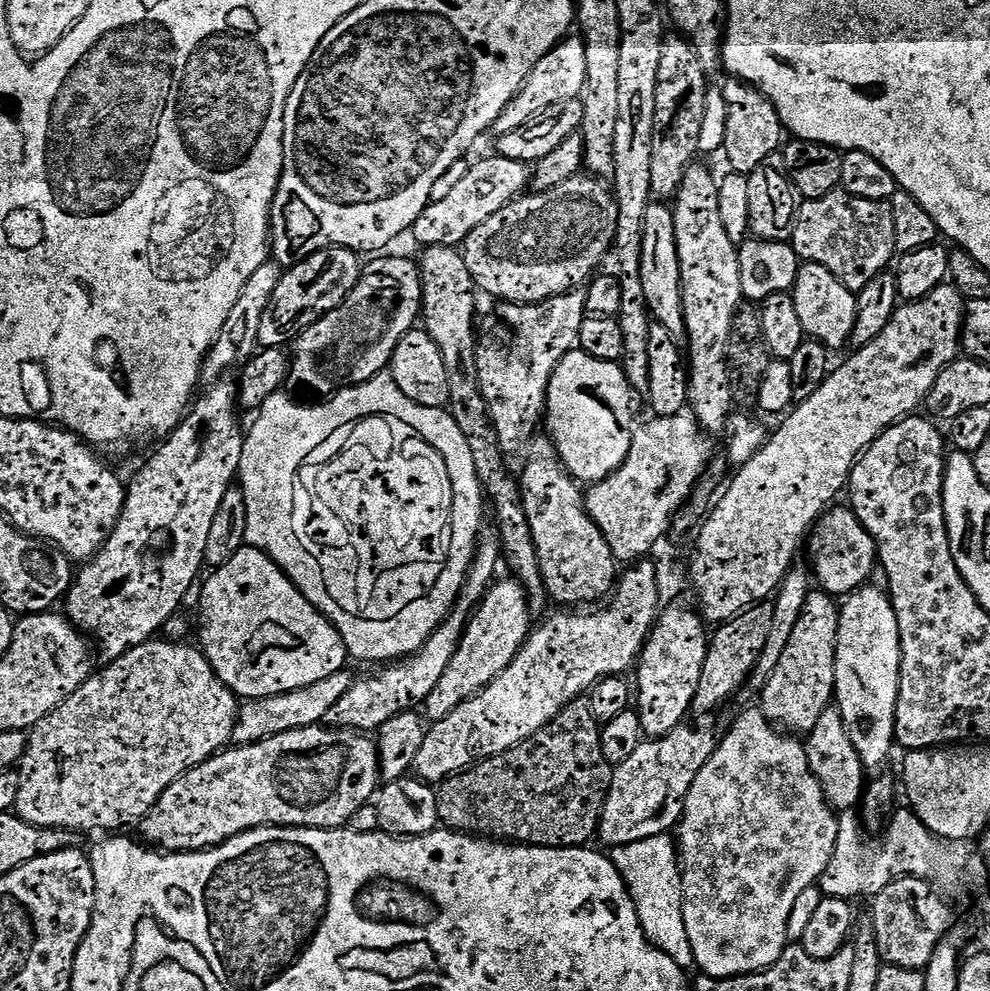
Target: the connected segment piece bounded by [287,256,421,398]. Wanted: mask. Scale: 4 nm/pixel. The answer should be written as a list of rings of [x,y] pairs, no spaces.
[[[384,256],[369,264],[367,261],[363,265],[360,280],[346,299],[292,341],[287,383],[296,388],[305,388],[308,392],[317,392],[320,398],[331,398],[343,389],[365,384],[391,365],[398,342],[417,327],[420,315],[420,270],[417,261],[407,260],[404,256]]]

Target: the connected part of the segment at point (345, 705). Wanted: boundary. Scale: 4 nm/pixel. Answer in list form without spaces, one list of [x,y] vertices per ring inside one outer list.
[[[456,602],[447,618],[431,633],[427,643],[419,651],[395,664],[383,667],[386,669],[377,678],[370,678],[362,682],[355,681],[350,690],[338,700],[337,705],[327,711],[323,723],[336,730],[368,734],[371,733],[370,730],[379,731],[382,725],[397,714],[409,711],[412,707],[423,703],[431,690],[434,690],[439,679],[442,678],[446,666],[456,653],[456,647],[464,636],[472,613],[471,610],[462,610]]]

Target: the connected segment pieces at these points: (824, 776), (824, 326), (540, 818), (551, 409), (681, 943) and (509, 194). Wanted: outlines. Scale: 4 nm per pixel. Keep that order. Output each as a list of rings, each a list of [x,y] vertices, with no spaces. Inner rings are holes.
[[[829,706],[820,715],[811,732],[807,733],[806,747],[810,770],[820,783],[829,804],[840,814],[855,809],[866,785],[866,769],[858,750],[854,750],[854,742],[850,742],[850,734],[842,722],[839,708]]]
[[[801,263],[790,295],[794,310],[798,310],[798,322],[802,322],[805,337],[819,340],[829,350],[849,343],[852,328],[856,325],[856,296],[849,288],[842,286],[842,282],[838,282],[826,266]]]
[[[573,702],[564,711],[547,724],[538,734],[534,734],[530,739],[522,741],[518,746],[514,746],[509,752],[503,752],[497,756],[489,756],[475,764],[471,768],[457,772],[456,775],[448,777],[436,788],[436,801],[438,802],[438,818],[440,824],[445,829],[454,832],[463,832],[465,836],[475,836],[477,838],[495,838],[500,842],[511,842],[517,846],[527,846],[530,848],[579,848],[589,843],[588,839],[595,837],[598,832],[600,822],[600,807],[604,805],[604,796],[608,792],[608,787],[612,781],[613,765],[602,758],[602,748],[600,746],[601,725],[592,717],[592,712],[588,709],[587,703]]]
[[[573,350],[558,362],[548,384],[546,424],[548,422],[552,427],[552,440],[556,443],[557,452],[555,455],[573,477],[595,482],[619,470],[628,453],[634,431],[632,395],[634,389],[617,361],[599,360],[585,352]]]
[[[668,834],[642,838],[642,842],[630,842],[621,848],[611,849],[610,859],[620,872],[628,893],[636,903],[636,913],[649,944],[674,958],[674,962],[678,962],[680,968],[691,969],[696,959],[690,950],[690,940],[686,938],[686,926],[682,918],[684,899],[677,841]]]
[[[499,154],[491,155],[478,161],[473,168],[466,169],[464,176],[462,172],[454,190],[433,199],[418,214],[418,218],[412,223],[410,235],[421,244],[421,249],[456,248],[463,245],[469,234],[478,226],[482,226],[482,222],[486,222],[486,218],[498,214],[498,210],[511,204],[527,189],[524,187],[528,184],[529,165]]]

